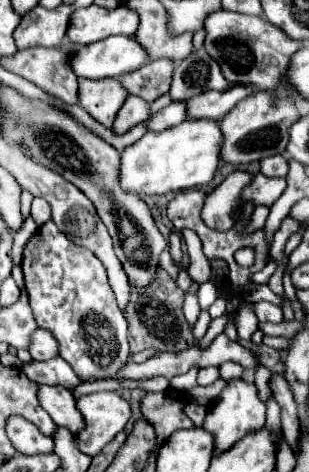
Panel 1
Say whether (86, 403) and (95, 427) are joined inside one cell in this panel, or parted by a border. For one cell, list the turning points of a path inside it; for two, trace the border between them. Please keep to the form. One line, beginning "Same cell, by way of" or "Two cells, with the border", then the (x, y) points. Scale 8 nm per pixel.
Same cell, by way of (98, 414)

